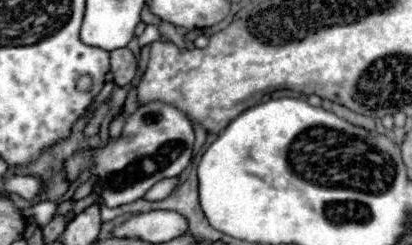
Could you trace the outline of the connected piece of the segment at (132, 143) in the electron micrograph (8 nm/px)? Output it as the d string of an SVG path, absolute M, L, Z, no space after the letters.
M149 102L139 106L125 122L123 134L119 140L111 140L105 148L91 152L77 152L67 160L65 170L71 180L75 180L89 164L95 160L93 174L99 176L97 186L93 188L103 196L109 208L135 202L145 196L145 192L163 178L179 176L191 160L193 152L193 126L191 120L171 104L165 102Z

